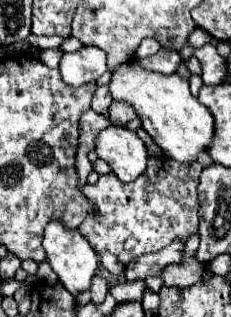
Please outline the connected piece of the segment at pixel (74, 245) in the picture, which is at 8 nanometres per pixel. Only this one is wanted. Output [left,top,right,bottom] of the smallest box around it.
[42,221,98,295]

